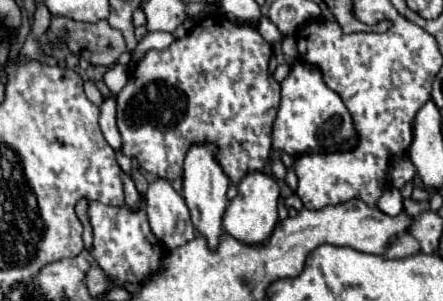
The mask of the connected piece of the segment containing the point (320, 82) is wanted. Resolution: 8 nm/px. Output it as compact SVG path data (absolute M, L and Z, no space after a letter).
M298 61L292 65L290 75L280 83L282 99L278 117L272 129L272 147L290 155L304 153L334 153L346 151L356 143L356 129L340 95L326 87L322 73L316 65Z

